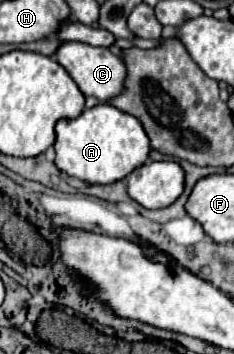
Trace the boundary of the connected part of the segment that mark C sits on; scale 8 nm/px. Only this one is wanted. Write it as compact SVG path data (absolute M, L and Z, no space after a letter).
M66 42L58 48L54 58L74 78L74 82L78 84L78 88L82 90L84 96L94 96L100 102L106 102L106 100L118 96L124 90L126 66L124 66L122 58L114 56L108 48L96 48L96 46L90 46L90 44L84 44L84 42Z

